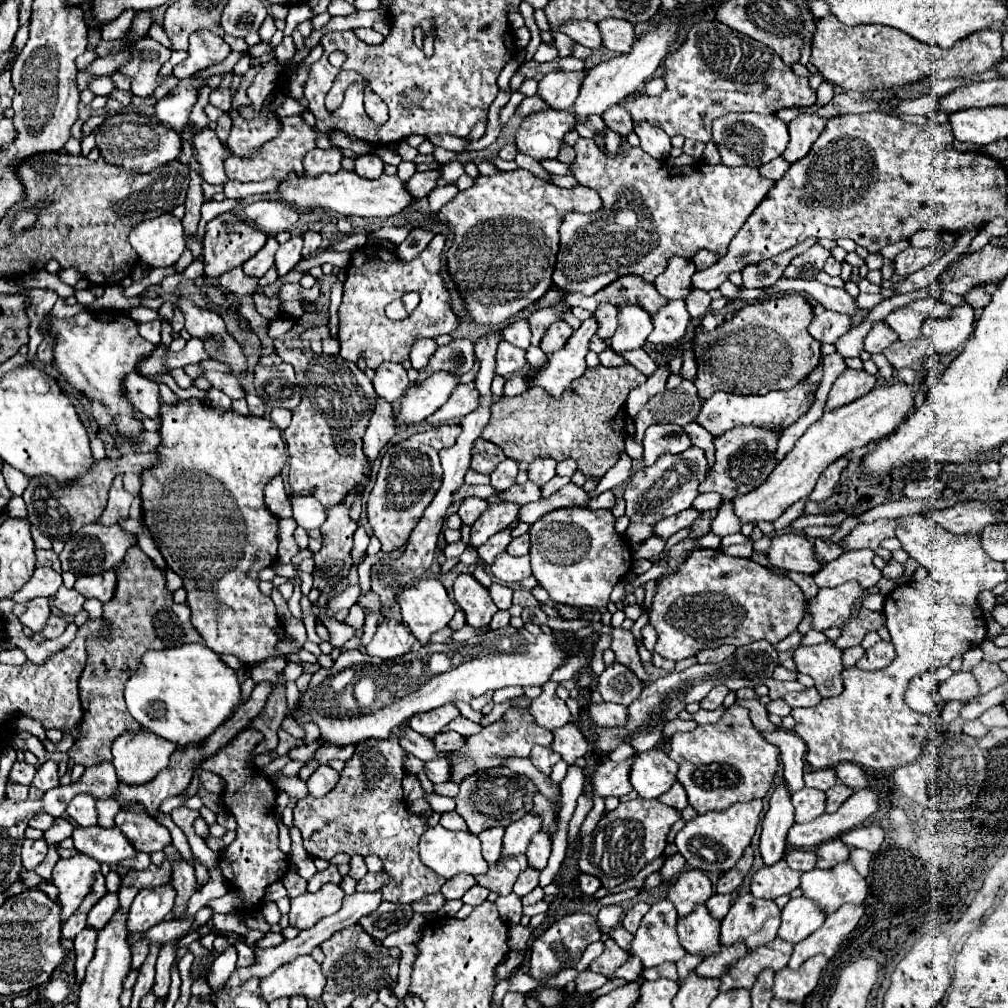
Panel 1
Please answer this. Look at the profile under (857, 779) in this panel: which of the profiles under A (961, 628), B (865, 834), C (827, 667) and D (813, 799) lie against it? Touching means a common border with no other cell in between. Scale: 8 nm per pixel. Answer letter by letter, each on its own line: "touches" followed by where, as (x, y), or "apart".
A: touches (852, 762)
B: apart
C: apart
D: apart

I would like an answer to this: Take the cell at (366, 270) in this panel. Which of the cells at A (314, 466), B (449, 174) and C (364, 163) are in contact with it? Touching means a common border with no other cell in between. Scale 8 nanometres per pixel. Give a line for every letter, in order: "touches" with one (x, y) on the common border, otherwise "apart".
A: touches (347, 359)
B: apart
C: apart

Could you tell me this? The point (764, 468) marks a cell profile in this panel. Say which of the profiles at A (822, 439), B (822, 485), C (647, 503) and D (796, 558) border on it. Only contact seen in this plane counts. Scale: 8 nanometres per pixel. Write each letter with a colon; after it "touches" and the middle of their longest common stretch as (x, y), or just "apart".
A: touches (759, 486)
B: apart
C: touches (702, 481)
D: apart

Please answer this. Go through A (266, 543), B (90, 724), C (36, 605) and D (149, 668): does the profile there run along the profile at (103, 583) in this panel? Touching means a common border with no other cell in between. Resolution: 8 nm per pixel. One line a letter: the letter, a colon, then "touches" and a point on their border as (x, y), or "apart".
A: apart
B: touches (114, 588)
C: apart
D: apart

